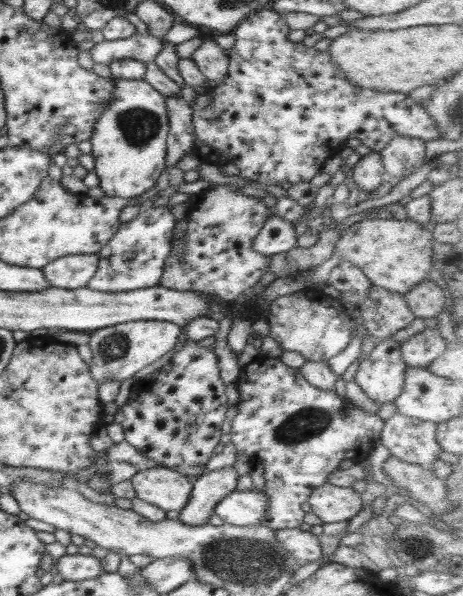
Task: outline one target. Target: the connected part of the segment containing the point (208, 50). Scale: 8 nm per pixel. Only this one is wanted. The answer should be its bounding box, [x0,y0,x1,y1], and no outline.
[192,39,229,81]

